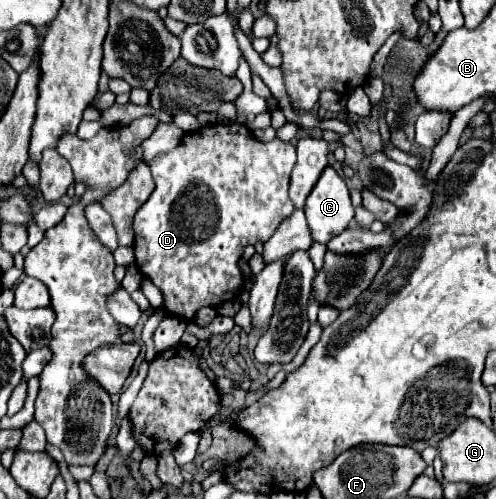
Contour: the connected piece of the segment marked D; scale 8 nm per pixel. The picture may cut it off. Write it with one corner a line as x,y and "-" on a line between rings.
238,122
202,126
186,134
174,150
158,154
148,162
156,190
136,212
134,254
138,270
160,288
164,296
162,306
168,314
192,320
202,306
216,308
226,300
234,300
244,290
244,276
238,268
244,248
248,244
266,242
280,226
280,220
294,212
294,204
288,196
288,180
294,164
296,148
292,148
290,142
278,138
260,142

